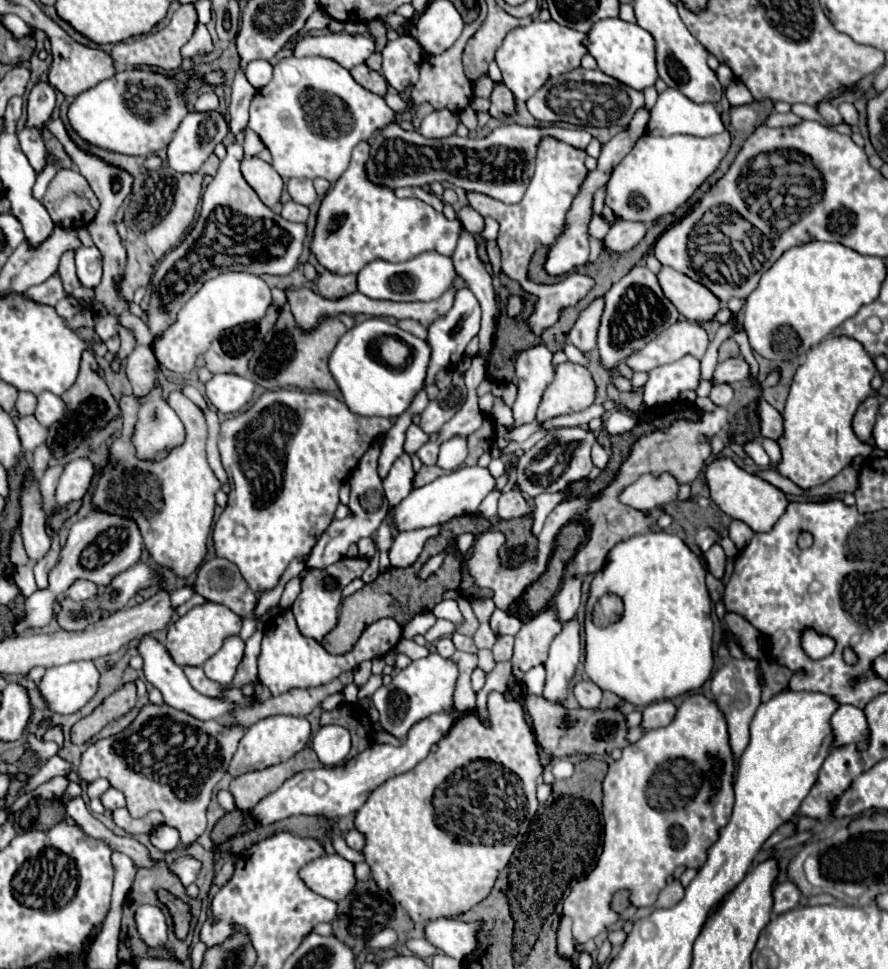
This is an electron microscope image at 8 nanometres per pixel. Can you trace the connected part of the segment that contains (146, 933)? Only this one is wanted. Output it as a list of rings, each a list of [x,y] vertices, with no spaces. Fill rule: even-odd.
[[[142,904],[136,908],[136,926],[140,940],[148,948],[162,948],[168,942],[168,922],[162,908],[152,904]]]

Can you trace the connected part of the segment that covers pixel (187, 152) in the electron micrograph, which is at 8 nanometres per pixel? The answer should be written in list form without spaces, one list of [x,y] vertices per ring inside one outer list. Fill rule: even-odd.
[[[190,112],[178,126],[172,142],[168,144],[166,162],[174,172],[192,174],[214,152],[216,144],[228,132],[228,124],[218,112]]]

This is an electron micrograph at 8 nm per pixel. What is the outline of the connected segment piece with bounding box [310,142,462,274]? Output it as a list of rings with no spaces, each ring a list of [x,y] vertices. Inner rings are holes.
[[[360,142],[352,152],[350,168],[330,186],[326,196],[322,198],[314,236],[310,242],[310,252],[316,260],[330,270],[332,274],[358,274],[364,264],[372,260],[388,260],[388,262],[406,262],[422,252],[438,252],[442,256],[452,256],[456,248],[456,240],[460,236],[460,220],[446,220],[444,214],[436,212],[432,206],[424,204],[416,198],[398,198],[390,188],[378,186],[366,178],[366,160],[368,160],[370,144]]]

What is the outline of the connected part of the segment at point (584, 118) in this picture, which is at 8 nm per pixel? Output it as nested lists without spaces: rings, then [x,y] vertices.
[[[574,68],[550,78],[528,102],[530,114],[540,122],[570,122],[576,126],[620,126],[624,128],[636,108],[644,106],[644,94],[600,72]]]

